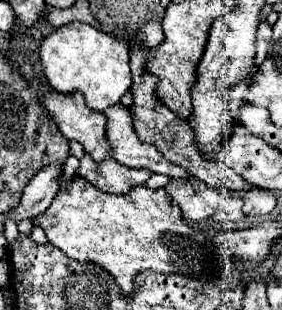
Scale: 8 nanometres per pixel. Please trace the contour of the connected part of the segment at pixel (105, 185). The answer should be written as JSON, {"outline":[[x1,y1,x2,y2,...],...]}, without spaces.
{"outline":[[85,154,81,158,81,166,77,170,79,176,87,178,95,188,105,190,109,194,125,194,135,186,145,184,145,180,149,178,149,170,145,168,125,168,115,160,105,160,101,164,93,162,93,158,89,158,89,154]]}

